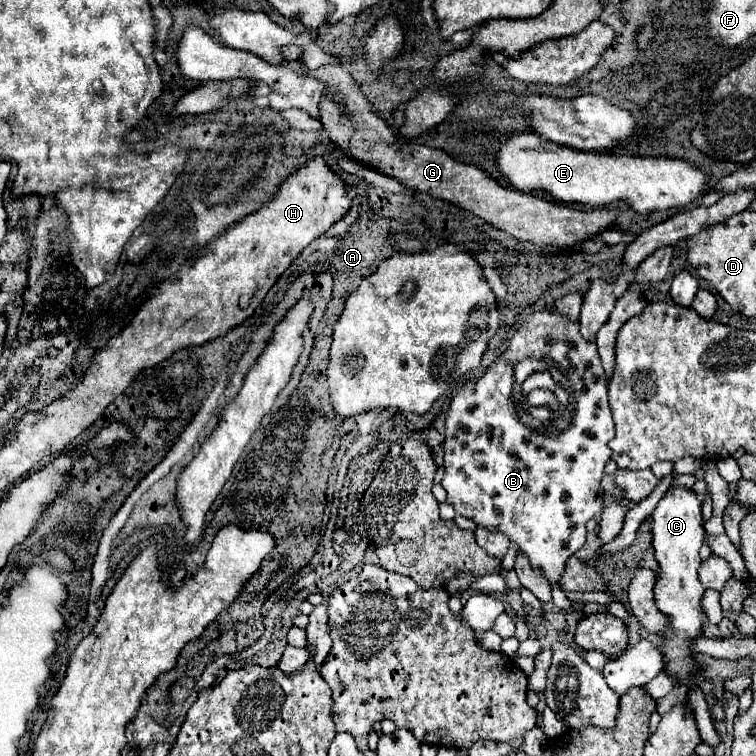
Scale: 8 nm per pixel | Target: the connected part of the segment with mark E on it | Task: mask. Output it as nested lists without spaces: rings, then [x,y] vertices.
[[[536,133],[510,135],[508,141],[502,141],[496,161],[500,163],[500,171],[520,191],[528,193],[534,189],[546,189],[558,201],[584,203],[592,207],[602,207],[624,199],[638,213],[668,211],[672,207],[688,205],[706,189],[706,175],[682,159],[640,159],[584,153],[570,147],[560,147]]]

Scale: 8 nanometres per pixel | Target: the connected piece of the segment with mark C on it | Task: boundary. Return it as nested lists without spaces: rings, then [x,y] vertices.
[[[672,487],[662,497],[658,507],[652,513],[652,549],[654,557],[660,563],[660,575],[654,585],[654,599],[662,613],[672,617],[670,629],[664,635],[664,659],[668,673],[686,677],[696,671],[698,665],[692,659],[690,639],[700,635],[700,627],[706,621],[706,615],[700,607],[700,599],[704,587],[698,581],[700,567],[700,547],[704,545],[704,517],[702,517],[702,501],[688,487]]]

